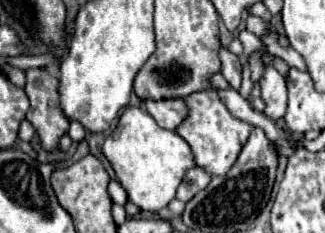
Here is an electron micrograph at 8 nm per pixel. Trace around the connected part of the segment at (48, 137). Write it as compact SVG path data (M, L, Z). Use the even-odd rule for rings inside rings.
M46 68L26 70L26 94L30 100L30 110L26 118L36 128L42 148L54 150L62 134L68 132L68 118L60 112L60 92L58 78L50 76Z

